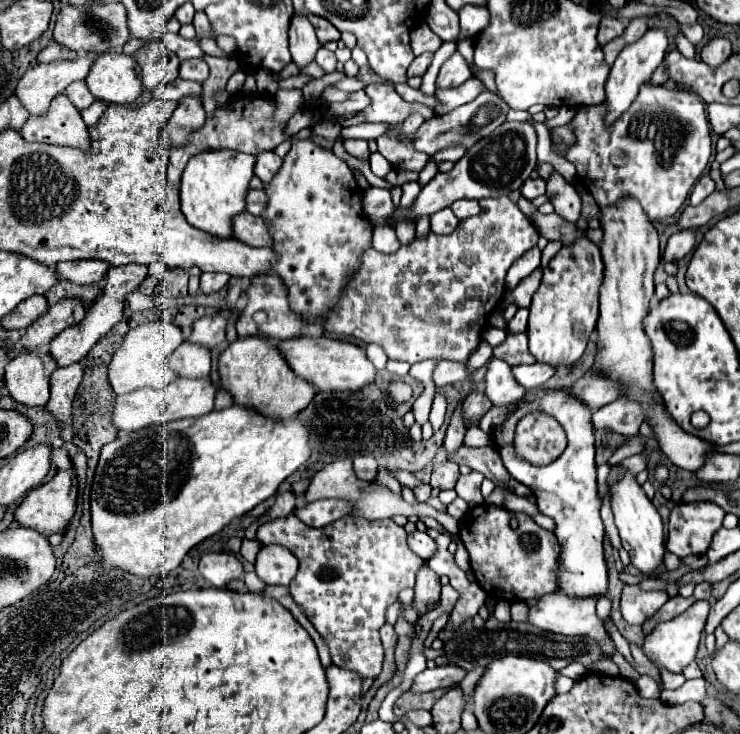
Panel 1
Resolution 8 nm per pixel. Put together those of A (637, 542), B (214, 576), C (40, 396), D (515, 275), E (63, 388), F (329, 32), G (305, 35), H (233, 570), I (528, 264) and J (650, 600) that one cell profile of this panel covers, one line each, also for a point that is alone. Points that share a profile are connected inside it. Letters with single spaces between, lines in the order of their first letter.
A
B H
C
D I
E
F
G
J

